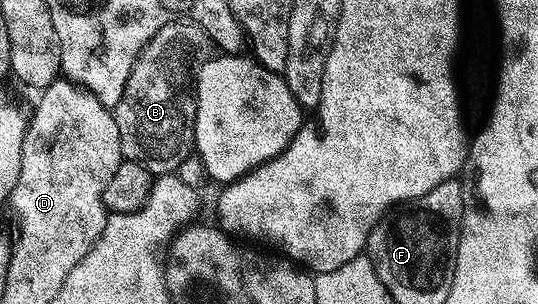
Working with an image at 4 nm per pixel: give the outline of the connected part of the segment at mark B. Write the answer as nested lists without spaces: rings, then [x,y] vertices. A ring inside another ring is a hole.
[[[176,20],[165,24],[153,36],[153,40],[149,40],[149,44],[145,44],[145,48],[137,56],[137,60],[133,64],[133,72],[129,72],[129,80],[125,84],[125,88],[121,92],[121,100],[114,103],[113,113],[115,115],[115,123],[117,124],[117,132],[121,136],[121,152],[124,159],[128,162],[141,162],[146,170],[150,170],[152,175],[158,176],[161,174],[170,174],[178,171],[179,165],[192,157],[195,147],[195,117],[197,116],[196,102],[196,71],[204,61],[210,58],[213,54],[213,43],[210,36],[202,30],[195,22],[190,20]]]

